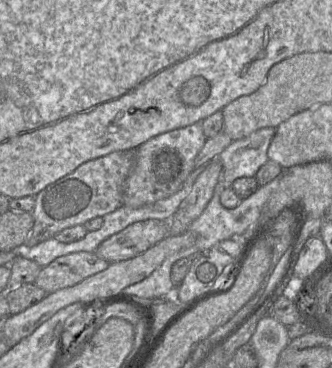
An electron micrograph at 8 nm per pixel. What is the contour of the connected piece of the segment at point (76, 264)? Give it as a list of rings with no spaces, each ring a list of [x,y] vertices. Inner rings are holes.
[[[95,252],[69,253],[42,267],[34,283],[47,294],[53,293],[105,270],[109,264]]]

